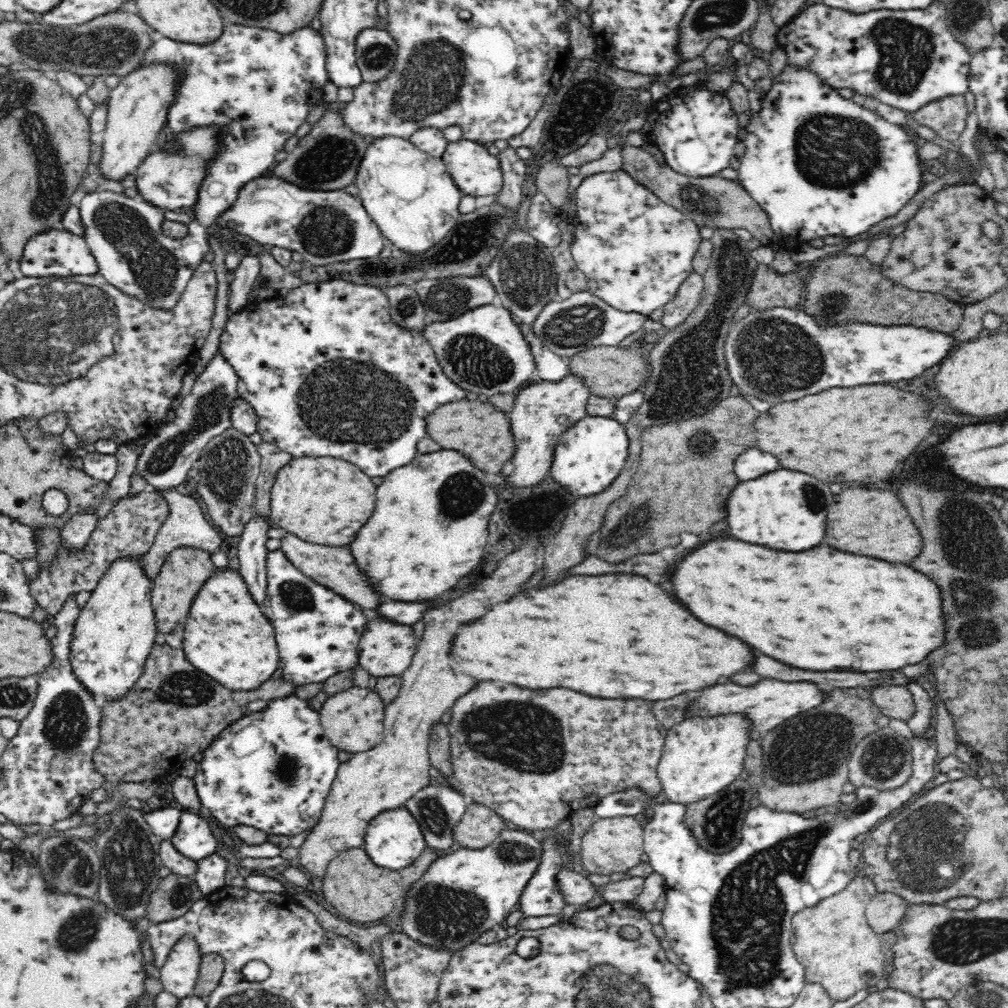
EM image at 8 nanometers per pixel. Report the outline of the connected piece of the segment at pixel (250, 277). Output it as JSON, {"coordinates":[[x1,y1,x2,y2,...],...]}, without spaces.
{"coordinates":[[246,256,235,271,234,280,229,284,227,308,229,315,238,314,250,303,249,294,259,276,260,261,256,256]]}

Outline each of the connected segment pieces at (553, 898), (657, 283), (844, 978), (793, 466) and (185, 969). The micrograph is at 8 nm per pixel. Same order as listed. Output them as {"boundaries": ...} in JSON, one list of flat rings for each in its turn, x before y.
{"boundaries":[[[541,832,536,835,542,843,543,855,536,874,529,880,520,897,518,910,526,917,554,916,564,908,564,897,558,891,556,874,560,864,572,867,567,851,570,843,564,845,556,843,551,838,550,832]],[[626,171,600,172,585,177,576,192,576,229,572,255,578,270,586,275,588,292,622,312,639,312,647,317,676,296,680,284,693,273,693,260,703,242,699,226,682,212,666,204]],[[855,873,848,886,822,900,814,908,797,912,792,920,794,952,806,968,806,980,818,982,834,1000,848,1000,860,990,874,987,884,975,885,952,880,936,866,922,866,904,870,896,862,881,863,875]],[[858,386,858,388,830,388,826,392,805,396,798,400,771,405,768,412,754,420,754,444,761,452,774,454,782,468,806,472,826,484,834,482,882,482,896,466,906,460,914,448,930,434,932,422,926,418,926,402,922,396,896,390,892,386]],[[182,936,160,968,163,991,180,998,193,996,203,956,196,937]]]}

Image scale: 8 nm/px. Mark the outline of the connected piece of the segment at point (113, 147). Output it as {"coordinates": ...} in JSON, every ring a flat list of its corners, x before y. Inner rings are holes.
{"coordinates":[[148,65,134,69,129,75,121,77,121,81,110,91,110,106,107,106,108,121,105,127,102,153,98,163,100,174,106,178,122,184,123,179,135,174,145,158,156,149,156,142,160,139,161,130,167,120,170,106,174,103,174,88,176,88,176,73,168,65]]}

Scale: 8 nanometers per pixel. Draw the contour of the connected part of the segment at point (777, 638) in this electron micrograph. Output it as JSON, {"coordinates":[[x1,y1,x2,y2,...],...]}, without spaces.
{"coordinates":[[720,538,712,540,706,546,698,548,690,556,686,556,672,572,672,594,704,624,724,630,726,634,732,634,746,642,748,646,760,650,762,654,768,654,788,666,804,668,804,670,818,670,818,672,830,672,830,670,844,670,844,672,888,672,888,670,900,670,910,664,922,662,930,652,934,652,938,646,946,640,946,622,942,616,942,598,938,586,924,576,922,572,916,572,914,568,906,564,890,564,886,560,876,560,868,556,854,556,848,552,838,552,836,548,816,546,808,552,778,552,770,548,762,548,756,544,746,544,742,540,732,538]]}

